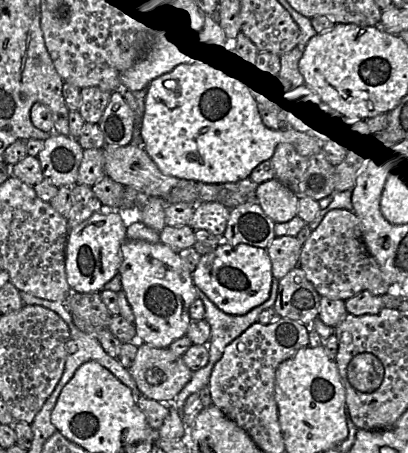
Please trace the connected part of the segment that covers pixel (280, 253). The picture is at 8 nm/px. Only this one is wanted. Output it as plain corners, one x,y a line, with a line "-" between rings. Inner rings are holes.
275,236
266,249
272,264
273,278
280,280
299,266
302,246
295,236

